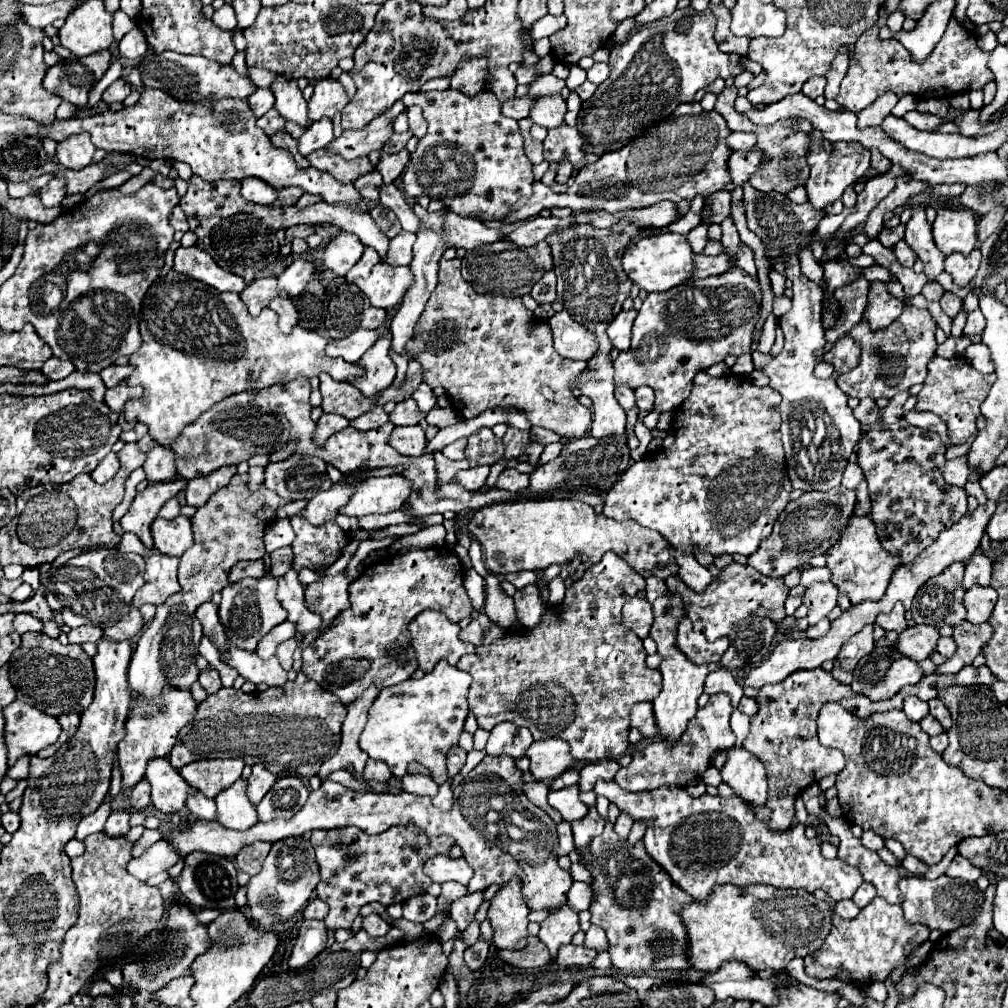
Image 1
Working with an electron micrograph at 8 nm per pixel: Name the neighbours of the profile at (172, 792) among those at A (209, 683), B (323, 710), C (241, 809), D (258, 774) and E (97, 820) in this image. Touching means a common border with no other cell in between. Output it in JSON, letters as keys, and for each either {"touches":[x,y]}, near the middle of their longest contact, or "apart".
{"A":"apart","B":{"touches":[172,765]},"C":"apart","D":"apart","E":"apart"}

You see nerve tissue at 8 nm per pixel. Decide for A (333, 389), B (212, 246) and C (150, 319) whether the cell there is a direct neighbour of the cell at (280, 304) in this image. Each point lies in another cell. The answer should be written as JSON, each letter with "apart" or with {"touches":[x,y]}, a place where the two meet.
{"A":"apart","B":"apart","C":{"touches":[277,322]}}

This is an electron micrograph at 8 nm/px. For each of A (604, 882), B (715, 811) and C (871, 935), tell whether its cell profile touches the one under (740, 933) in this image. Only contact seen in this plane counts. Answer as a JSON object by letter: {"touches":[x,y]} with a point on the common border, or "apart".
{"A":{"touches":[686,932]},"B":{"touches":[751,885]},"C":{"touches":[825,937]}}

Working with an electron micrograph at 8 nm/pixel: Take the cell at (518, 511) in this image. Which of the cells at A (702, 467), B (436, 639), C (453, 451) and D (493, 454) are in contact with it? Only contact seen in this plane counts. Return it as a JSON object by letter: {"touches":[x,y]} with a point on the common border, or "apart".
{"A":{"touches":[640,525]},"B":"apart","C":"apart","D":"apart"}

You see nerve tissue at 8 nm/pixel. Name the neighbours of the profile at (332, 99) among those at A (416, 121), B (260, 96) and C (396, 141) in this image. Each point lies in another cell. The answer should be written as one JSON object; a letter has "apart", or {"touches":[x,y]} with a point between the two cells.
{"A":"apart","B":"apart","C":"apart"}

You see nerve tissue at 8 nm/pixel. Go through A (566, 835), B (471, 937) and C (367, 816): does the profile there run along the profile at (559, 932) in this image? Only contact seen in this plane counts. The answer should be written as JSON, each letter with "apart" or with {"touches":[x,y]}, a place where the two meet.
{"A":"apart","B":"apart","C":{"touches":[558,908]}}

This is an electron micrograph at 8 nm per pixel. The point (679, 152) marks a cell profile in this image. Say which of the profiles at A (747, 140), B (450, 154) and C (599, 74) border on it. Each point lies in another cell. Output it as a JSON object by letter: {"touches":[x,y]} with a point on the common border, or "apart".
{"A":{"touches":[726,142]},"B":{"touches":[518,200]},"C":"apart"}

